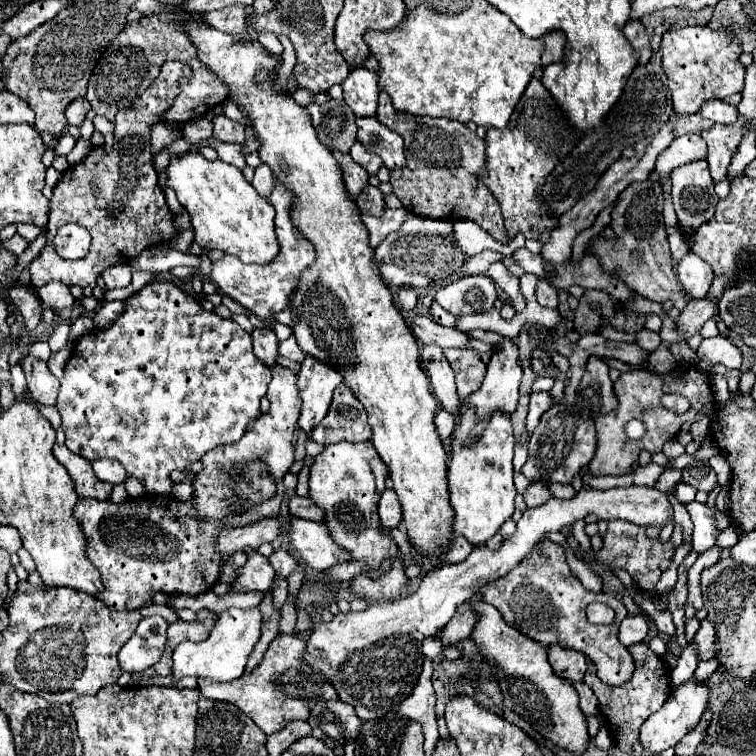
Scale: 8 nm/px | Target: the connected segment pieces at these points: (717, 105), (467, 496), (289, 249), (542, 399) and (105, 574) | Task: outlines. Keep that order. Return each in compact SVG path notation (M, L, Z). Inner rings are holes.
M706 101L700 111L706 119L712 119L720 125L734 125L738 121L738 111L734 105L728 105L726 101Z
M474 409L460 411L460 421L454 429L454 445L448 463L448 489L450 489L450 505L454 509L452 531L456 535L466 537L466 541L474 547L486 545L490 537L498 533L504 521L508 521L514 513L514 432L512 423L506 415L494 413L486 425L484 435L472 447L462 447L460 443L468 439L470 429L476 425Z
M276 183L274 193L268 199L276 209L276 235L280 241L280 253L270 265L242 265L238 257L224 255L222 259L212 263L212 281L218 285L220 291L224 291L228 297L232 297L236 303L252 311L264 321L272 321L274 315L290 305L290 297L294 291L294 285L298 283L298 277L302 269L306 269L314 261L314 247L298 233L290 221L290 209L292 209L292 193L284 189L284 185Z
M532 393L530 395L530 411L528 411L528 419L526 419L528 435L534 433L534 429L540 423L542 413L546 413L552 405L554 405L554 397L550 393Z
M276 363L272 367L272 381L268 385L270 411L262 415L242 441L220 445L200 457L202 471L194 475L194 495L190 501L178 501L172 495L142 495L130 497L124 503L80 499L74 515L84 529L88 541L88 559L102 575L104 591L98 595L110 609L134 611L152 603L154 593L166 595L200 595L216 585L222 575L226 557L214 547L222 527L246 527L264 517L276 517L284 499L282 479L294 463L292 437L298 421L300 395L296 387L298 375ZM262 457L276 481L276 497L258 503L242 515L232 515L234 477L230 475L234 463L244 463Z

